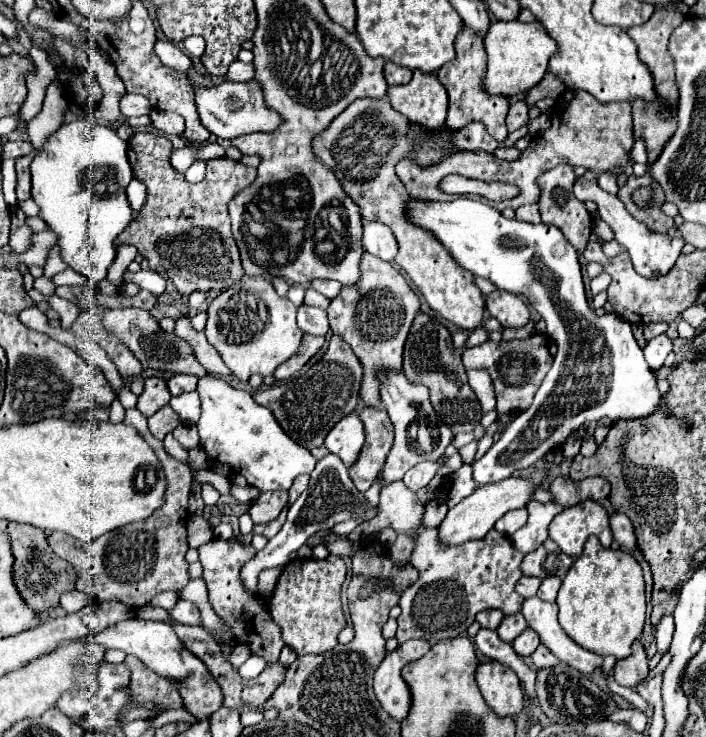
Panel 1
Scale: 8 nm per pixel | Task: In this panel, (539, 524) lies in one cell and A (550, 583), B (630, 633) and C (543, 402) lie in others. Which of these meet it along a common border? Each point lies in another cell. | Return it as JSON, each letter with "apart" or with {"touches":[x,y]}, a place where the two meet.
{"A":"apart","B":"apart","C":"apart"}

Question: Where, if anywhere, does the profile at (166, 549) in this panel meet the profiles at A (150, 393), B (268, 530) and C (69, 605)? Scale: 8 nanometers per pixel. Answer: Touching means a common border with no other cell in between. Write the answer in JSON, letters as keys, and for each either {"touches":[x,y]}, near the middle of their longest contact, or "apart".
{"A":{"touches":[141,412]},"B":"apart","C":{"touches":[85,593]}}

